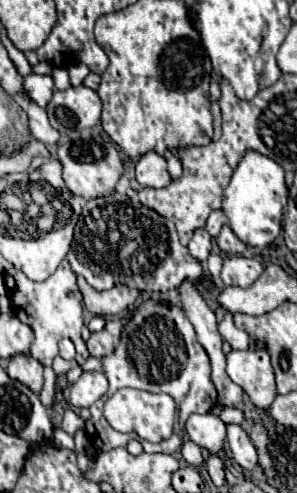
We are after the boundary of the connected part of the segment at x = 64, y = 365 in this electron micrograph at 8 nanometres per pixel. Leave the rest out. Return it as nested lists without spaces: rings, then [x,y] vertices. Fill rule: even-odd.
[[[55,357],[55,361],[53,361],[53,371],[55,371],[55,375],[59,377],[59,375],[63,375],[63,373],[67,373],[69,369],[73,369],[77,365],[77,361],[75,359],[71,359],[71,361],[65,361],[63,357]]]

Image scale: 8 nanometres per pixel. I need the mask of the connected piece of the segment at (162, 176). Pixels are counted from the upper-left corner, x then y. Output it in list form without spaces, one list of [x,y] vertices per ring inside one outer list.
[[[145,153],[137,161],[137,181],[141,187],[167,187],[171,175],[167,171],[167,161],[159,153]]]

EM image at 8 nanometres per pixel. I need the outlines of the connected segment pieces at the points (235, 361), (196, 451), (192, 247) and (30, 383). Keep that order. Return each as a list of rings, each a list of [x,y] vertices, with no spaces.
[[[231,351],[227,355],[229,377],[243,387],[255,407],[267,409],[275,395],[275,375],[267,351]]]
[[[185,441],[183,443],[183,459],[189,463],[189,465],[193,465],[193,467],[201,467],[203,465],[203,451],[195,445],[195,443],[191,443],[191,441]]]
[[[199,229],[195,231],[191,243],[189,243],[189,251],[195,259],[199,259],[201,263],[207,261],[209,253],[211,253],[211,235],[205,231],[205,229]]]
[[[13,355],[7,365],[7,375],[39,393],[43,387],[43,365],[31,355]]]

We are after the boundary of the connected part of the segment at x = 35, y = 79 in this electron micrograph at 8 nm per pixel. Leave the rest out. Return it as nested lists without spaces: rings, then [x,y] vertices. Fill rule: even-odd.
[[[29,73],[25,77],[25,93],[39,103],[41,107],[45,107],[53,95],[53,77],[51,75],[37,75],[37,73]]]

